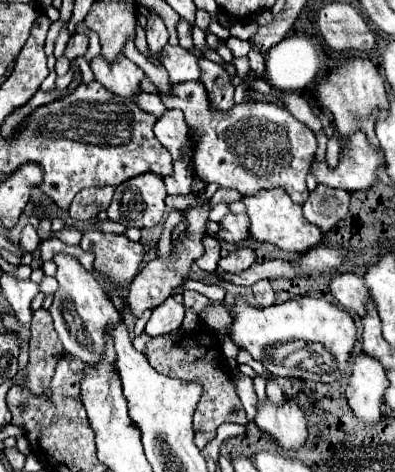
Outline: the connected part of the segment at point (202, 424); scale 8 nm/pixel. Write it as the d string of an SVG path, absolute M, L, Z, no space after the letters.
M198 329L196 333L192 333L192 337L184 335L184 339L176 333L172 333L172 337L152 337L146 343L144 355L158 373L178 377L180 381L186 381L186 383L196 381L202 385L204 391L202 391L202 397L194 411L194 443L198 449L204 449L216 437L216 429L222 423L226 423L226 421L242 423L242 425L248 423L244 407L236 395L236 385L232 383L230 375L224 373L226 369L218 357L218 355L222 355L220 343L218 341L214 343L206 329Z

